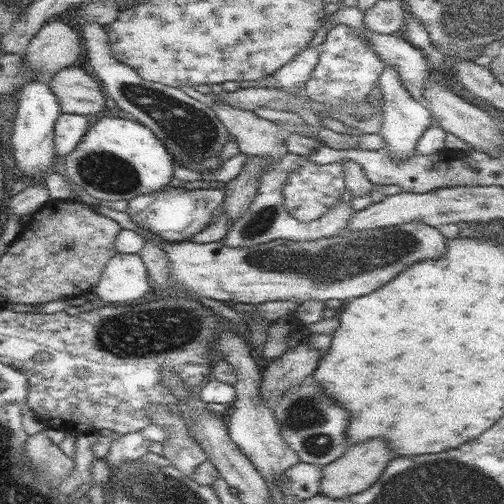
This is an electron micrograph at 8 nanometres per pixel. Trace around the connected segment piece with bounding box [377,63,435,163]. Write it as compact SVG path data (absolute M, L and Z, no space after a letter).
M390 63L384 65L384 70L377 81L377 88L380 90L382 96L380 101L382 103L383 118L378 134L385 141L384 148L387 148L393 154L392 162L400 161L402 163L408 156L415 155L416 142L422 137L422 134L424 134L424 131L428 127L434 126L433 115L422 101L414 100L408 93L408 90L406 90L400 81L398 72Z

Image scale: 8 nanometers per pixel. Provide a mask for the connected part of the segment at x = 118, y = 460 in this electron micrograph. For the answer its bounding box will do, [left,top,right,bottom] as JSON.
[105,431,153,466]

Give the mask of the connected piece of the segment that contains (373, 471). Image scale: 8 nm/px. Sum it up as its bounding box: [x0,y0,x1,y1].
[320,440,396,499]

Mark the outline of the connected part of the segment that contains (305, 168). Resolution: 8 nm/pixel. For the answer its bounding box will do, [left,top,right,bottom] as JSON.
[282,159,345,223]

